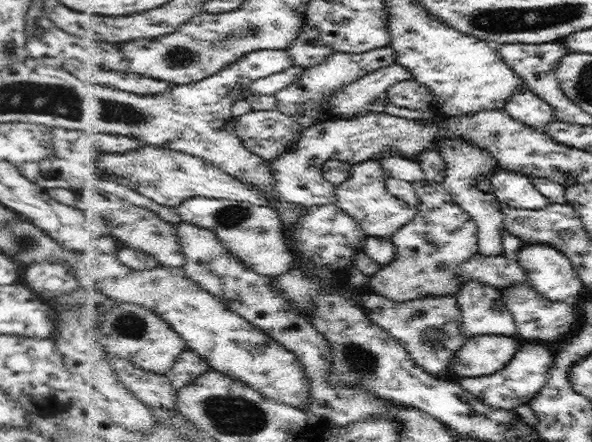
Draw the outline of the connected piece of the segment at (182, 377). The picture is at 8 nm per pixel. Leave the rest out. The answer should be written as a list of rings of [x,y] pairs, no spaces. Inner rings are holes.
[[[188,349],[183,353],[183,357],[179,359],[176,367],[167,376],[170,377],[173,384],[180,390],[191,385],[191,383],[194,383],[212,369],[212,364],[203,355]]]

